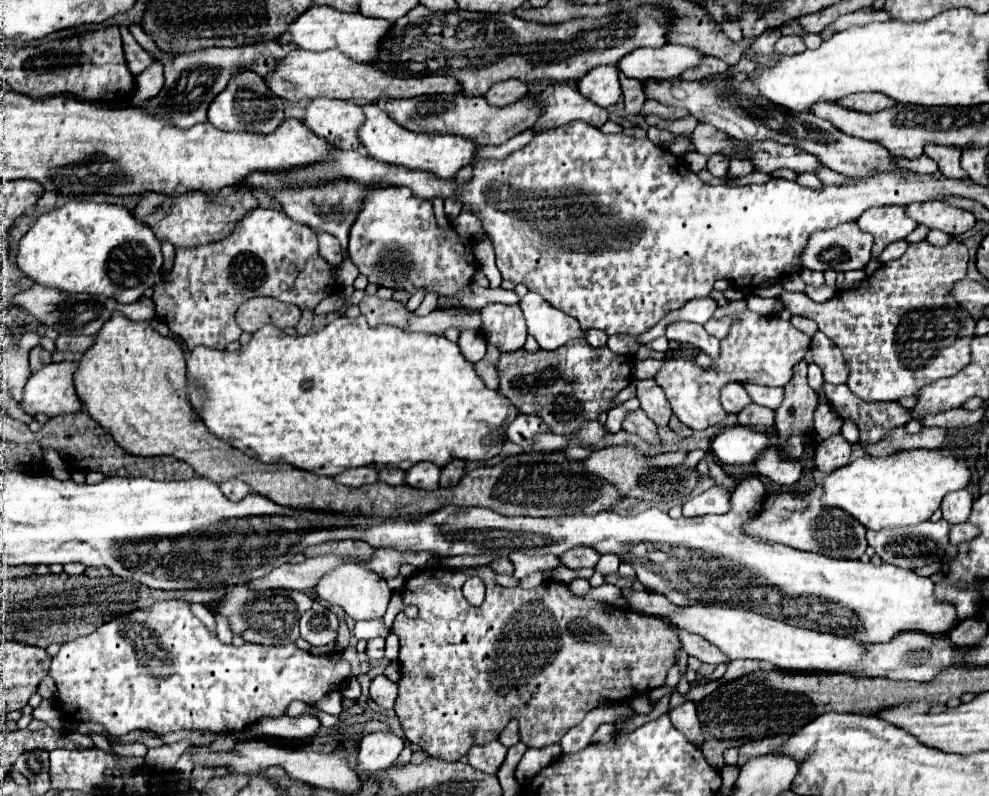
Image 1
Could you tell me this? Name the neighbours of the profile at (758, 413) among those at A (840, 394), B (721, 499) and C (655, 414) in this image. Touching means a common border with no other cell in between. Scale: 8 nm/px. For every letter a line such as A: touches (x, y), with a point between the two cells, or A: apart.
A: apart
B: apart
C: apart

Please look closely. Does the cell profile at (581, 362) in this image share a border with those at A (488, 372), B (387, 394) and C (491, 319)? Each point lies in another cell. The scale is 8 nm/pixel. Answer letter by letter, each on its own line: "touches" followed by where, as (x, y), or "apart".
A: touches (498, 372)
B: touches (509, 400)
C: touches (512, 352)

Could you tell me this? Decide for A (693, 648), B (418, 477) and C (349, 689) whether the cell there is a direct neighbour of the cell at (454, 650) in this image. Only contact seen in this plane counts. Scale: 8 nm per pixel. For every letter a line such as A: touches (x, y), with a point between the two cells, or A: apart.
A: touches (678, 637)
B: apart
C: apart

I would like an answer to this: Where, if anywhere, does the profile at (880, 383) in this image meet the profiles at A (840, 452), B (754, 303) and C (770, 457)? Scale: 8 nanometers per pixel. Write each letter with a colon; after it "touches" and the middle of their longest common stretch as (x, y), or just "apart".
A: apart
B: touches (782, 302)
C: apart

